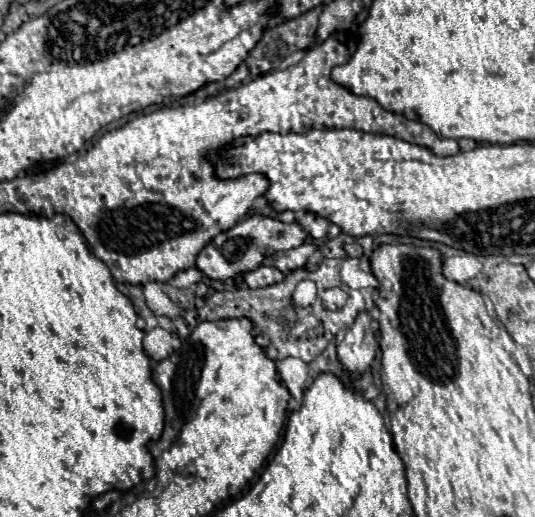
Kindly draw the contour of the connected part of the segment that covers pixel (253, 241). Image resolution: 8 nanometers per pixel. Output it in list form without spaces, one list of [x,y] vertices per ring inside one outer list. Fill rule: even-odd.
[[[253,214],[253,216],[247,216],[245,220],[237,222],[227,232],[221,232],[215,240],[211,240],[199,252],[199,256],[197,256],[197,268],[207,278],[213,278],[213,280],[235,278],[241,272],[251,272],[251,270],[259,268],[267,256],[273,256],[275,252],[297,248],[305,240],[307,240],[307,232],[297,222],[285,224],[285,222],[281,222],[277,218],[271,218],[271,216]],[[259,244],[261,244],[261,252],[259,252]]]

